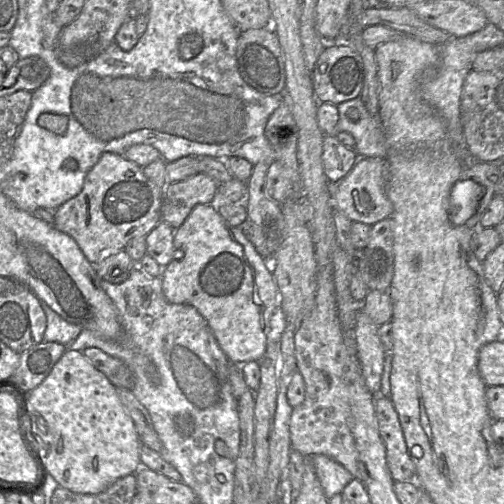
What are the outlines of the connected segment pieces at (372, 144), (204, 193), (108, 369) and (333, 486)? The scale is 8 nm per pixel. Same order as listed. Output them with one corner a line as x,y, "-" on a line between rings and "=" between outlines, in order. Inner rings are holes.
358,96
354,99
342,102
337,105
339,120
334,128
334,133
330,136
335,136
340,132
349,132
356,141
354,150
365,157
386,157
387,155
387,144
385,133
381,125
381,121
378,115
371,114
365,107
361,97
-
350,109
358,110
358,119
351,120
348,118
348,112
=
203,173
163,189
161,218
173,229
179,228
197,204
209,204
218,188
217,182
=
95,347
87,348
82,352
93,366
102,372
116,388
127,390
134,388
135,375
123,361
=
314,455
309,460
328,500
342,494
346,485
354,479
346,468
325,455

